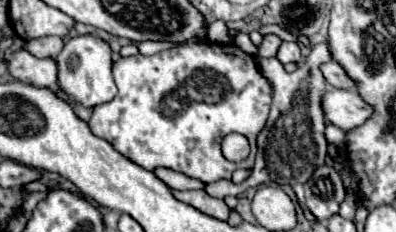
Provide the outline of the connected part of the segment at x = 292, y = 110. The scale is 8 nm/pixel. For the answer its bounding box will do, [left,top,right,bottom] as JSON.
[244,43,330,187]

